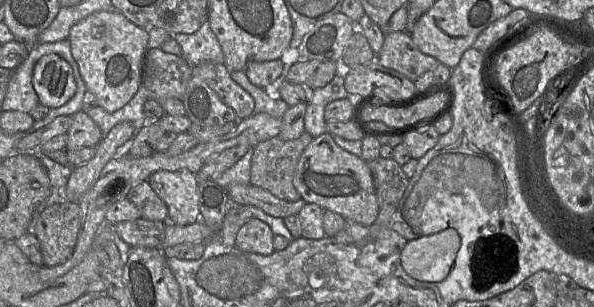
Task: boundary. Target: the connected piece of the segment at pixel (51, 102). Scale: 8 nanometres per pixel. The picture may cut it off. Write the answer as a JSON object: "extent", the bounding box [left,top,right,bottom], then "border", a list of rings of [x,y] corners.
{"extent":[32,54,75,109],"border":[[[56,54],[42,56],[34,66],[32,85],[39,103],[49,109],[66,104],[75,94],[71,66]]]}

